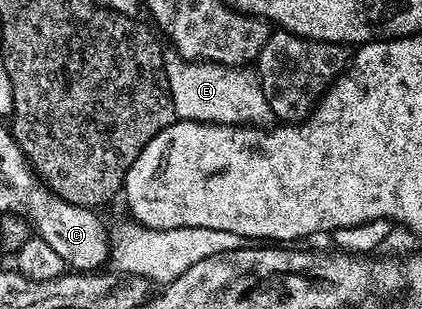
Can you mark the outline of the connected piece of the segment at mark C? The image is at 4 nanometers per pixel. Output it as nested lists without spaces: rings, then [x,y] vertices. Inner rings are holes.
[[[44,186],[32,187],[32,194],[28,196],[30,220],[36,223],[35,230],[38,236],[44,239],[62,258],[69,269],[80,273],[95,273],[103,269],[104,263],[110,260],[110,244],[108,248],[108,236],[104,233],[104,224],[95,215],[93,209],[83,208],[77,204],[68,204],[61,200],[55,192]]]

